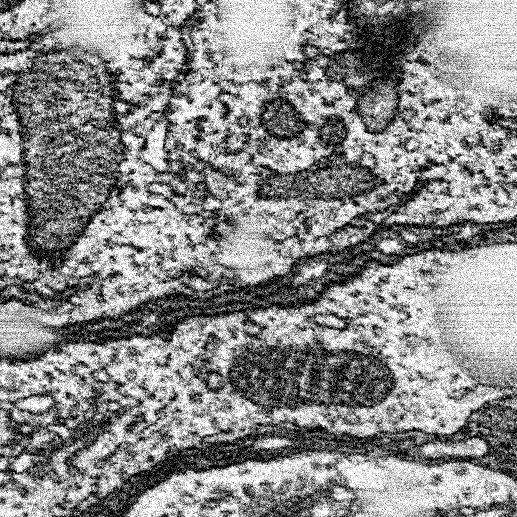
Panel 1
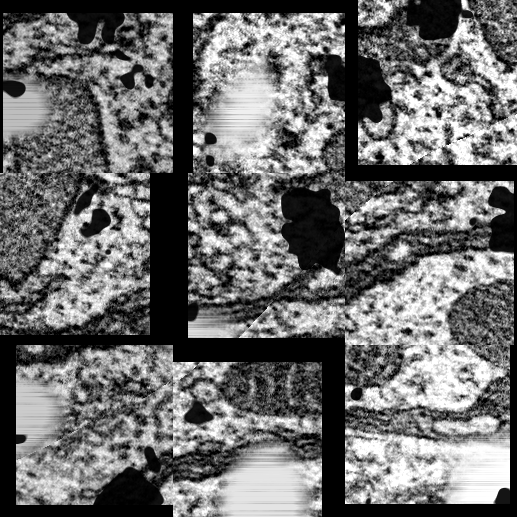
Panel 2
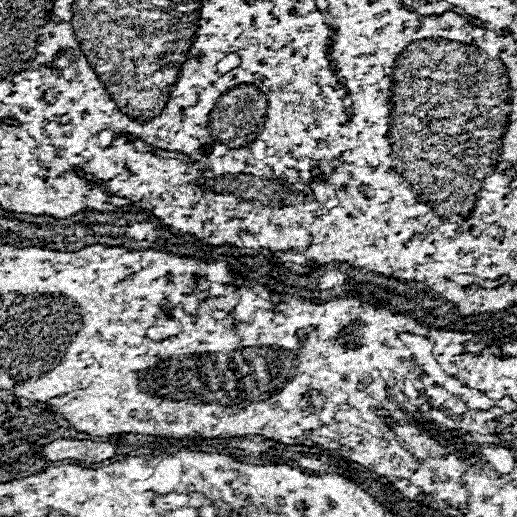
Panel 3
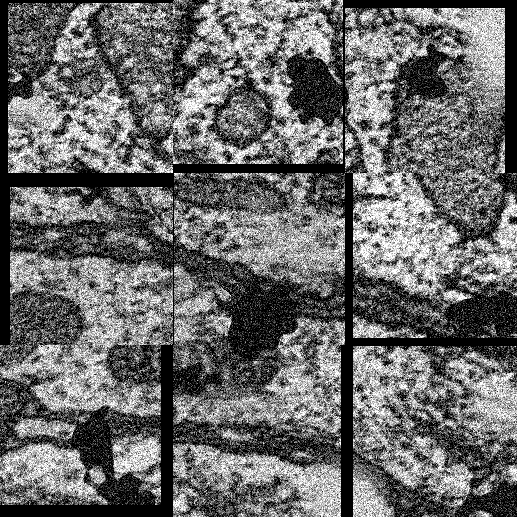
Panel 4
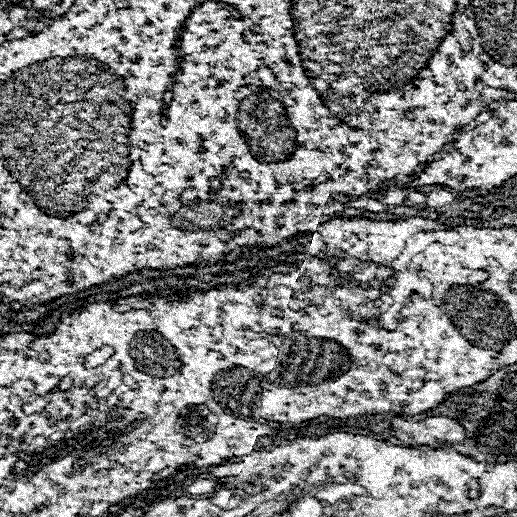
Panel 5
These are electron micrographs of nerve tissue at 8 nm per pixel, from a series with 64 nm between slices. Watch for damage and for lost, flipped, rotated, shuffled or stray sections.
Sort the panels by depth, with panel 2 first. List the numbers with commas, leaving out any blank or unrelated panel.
2, 1, 4, 3, 5

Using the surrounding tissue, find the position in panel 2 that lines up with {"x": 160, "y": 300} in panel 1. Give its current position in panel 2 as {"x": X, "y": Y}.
{"x": 124, "y": 299}

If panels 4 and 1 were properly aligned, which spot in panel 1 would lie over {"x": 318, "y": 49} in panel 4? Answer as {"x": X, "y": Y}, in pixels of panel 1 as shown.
{"x": 205, "y": 50}

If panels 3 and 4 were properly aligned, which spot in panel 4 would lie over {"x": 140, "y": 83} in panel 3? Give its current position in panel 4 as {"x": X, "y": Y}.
{"x": 157, "y": 94}

